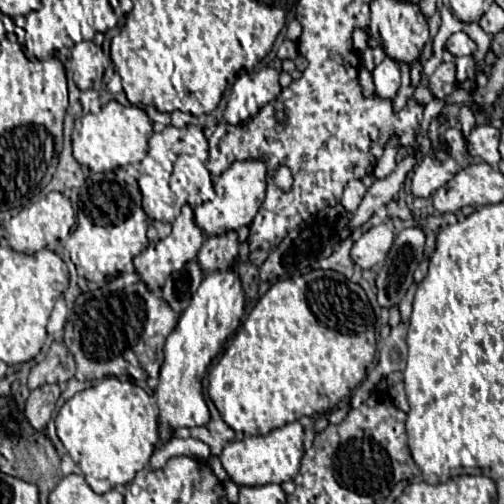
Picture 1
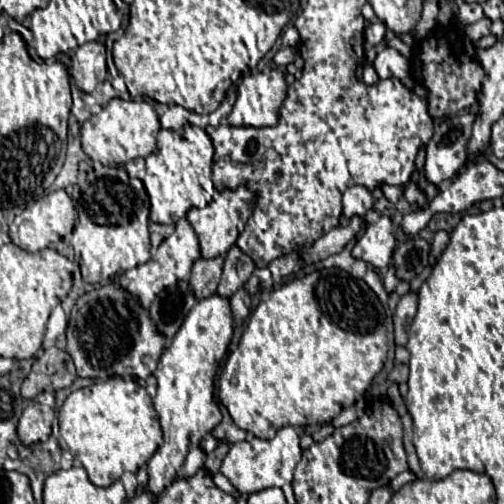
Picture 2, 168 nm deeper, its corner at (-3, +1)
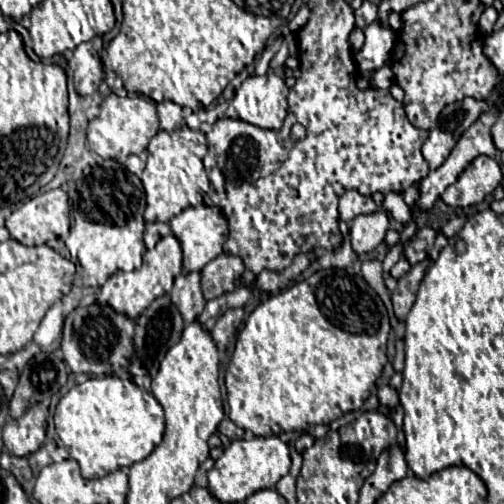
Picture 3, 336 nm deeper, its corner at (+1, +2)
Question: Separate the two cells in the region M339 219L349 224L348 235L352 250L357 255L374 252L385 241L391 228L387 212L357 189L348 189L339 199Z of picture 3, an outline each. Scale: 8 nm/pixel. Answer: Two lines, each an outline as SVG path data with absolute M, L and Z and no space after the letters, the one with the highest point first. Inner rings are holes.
M348 189L339 199L339 219L349 225L357 215L371 215L378 210L380 207L372 200L372 197L361 195L357 189Z
M380 209L371 215L357 215L351 221L348 235L354 253L364 255L374 252L385 241L390 226L390 218L385 210Z

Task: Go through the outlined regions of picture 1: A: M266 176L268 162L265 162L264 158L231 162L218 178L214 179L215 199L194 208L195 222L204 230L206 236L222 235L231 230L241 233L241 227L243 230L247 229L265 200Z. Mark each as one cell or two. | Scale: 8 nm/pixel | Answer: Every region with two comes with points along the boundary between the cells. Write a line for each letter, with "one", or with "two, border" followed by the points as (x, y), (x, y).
A: one

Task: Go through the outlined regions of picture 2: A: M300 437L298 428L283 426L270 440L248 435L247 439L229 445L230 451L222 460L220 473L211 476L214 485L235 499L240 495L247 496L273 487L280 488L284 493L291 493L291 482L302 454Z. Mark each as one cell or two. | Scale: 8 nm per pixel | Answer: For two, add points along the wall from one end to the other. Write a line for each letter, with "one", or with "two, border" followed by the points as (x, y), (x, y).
A: two, border (220, 471), (229, 483), (240, 494)

